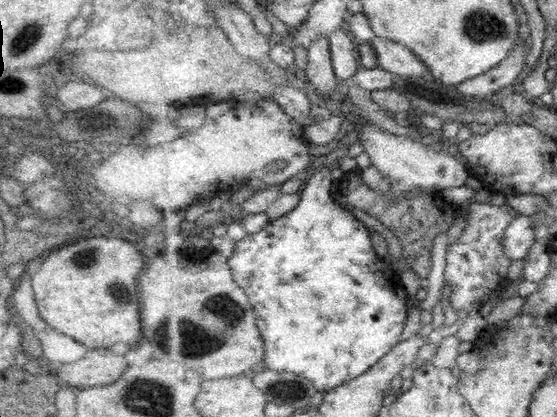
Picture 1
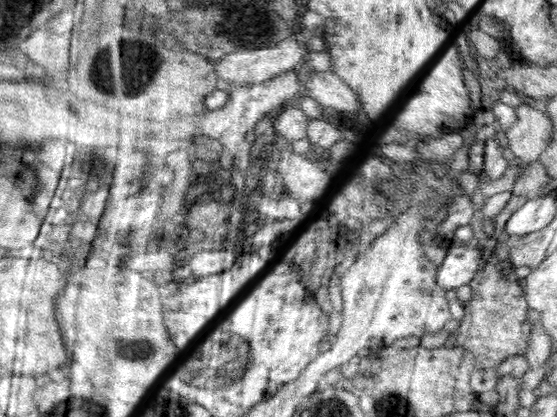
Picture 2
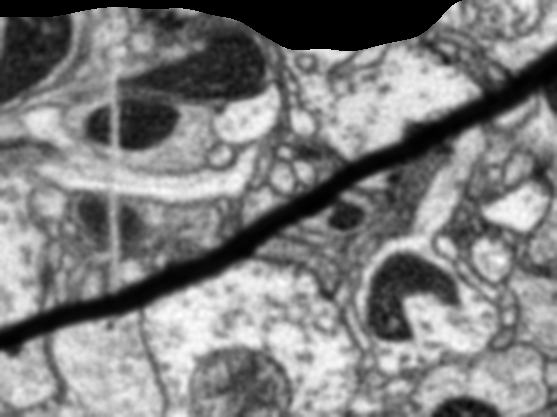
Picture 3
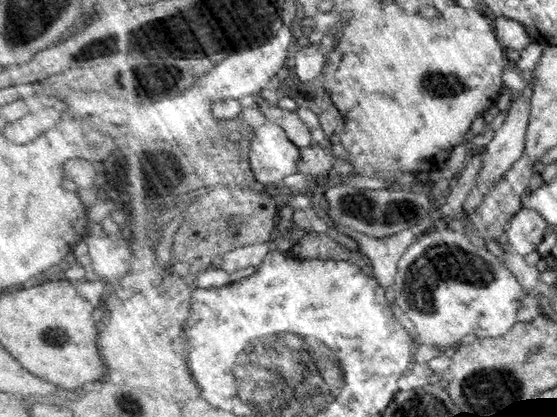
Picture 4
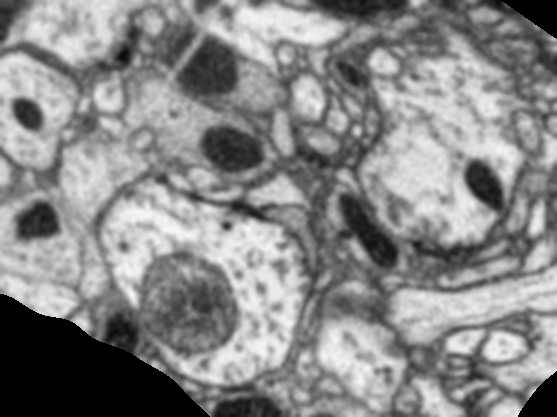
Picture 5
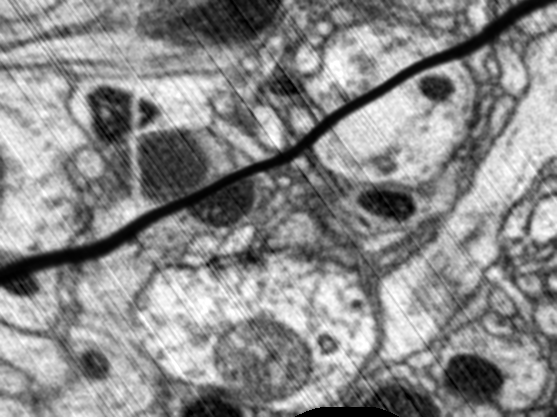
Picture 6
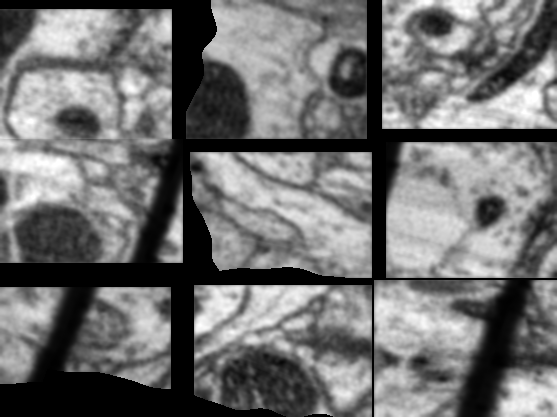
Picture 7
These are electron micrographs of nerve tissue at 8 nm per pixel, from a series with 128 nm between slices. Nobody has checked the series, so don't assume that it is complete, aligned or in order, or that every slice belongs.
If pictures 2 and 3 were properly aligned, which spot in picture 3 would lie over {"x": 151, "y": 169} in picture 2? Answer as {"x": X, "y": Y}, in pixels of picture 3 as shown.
{"x": 146, "y": 225}

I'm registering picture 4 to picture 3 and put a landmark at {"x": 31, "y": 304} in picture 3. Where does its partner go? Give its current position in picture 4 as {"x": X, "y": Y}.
{"x": 54, "y": 253}

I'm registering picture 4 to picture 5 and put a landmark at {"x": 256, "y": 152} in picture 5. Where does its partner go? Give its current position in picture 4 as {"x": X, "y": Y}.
{"x": 256, "y": 210}

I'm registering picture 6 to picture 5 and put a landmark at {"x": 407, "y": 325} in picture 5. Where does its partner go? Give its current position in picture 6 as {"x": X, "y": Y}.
{"x": 461, "y": 245}

